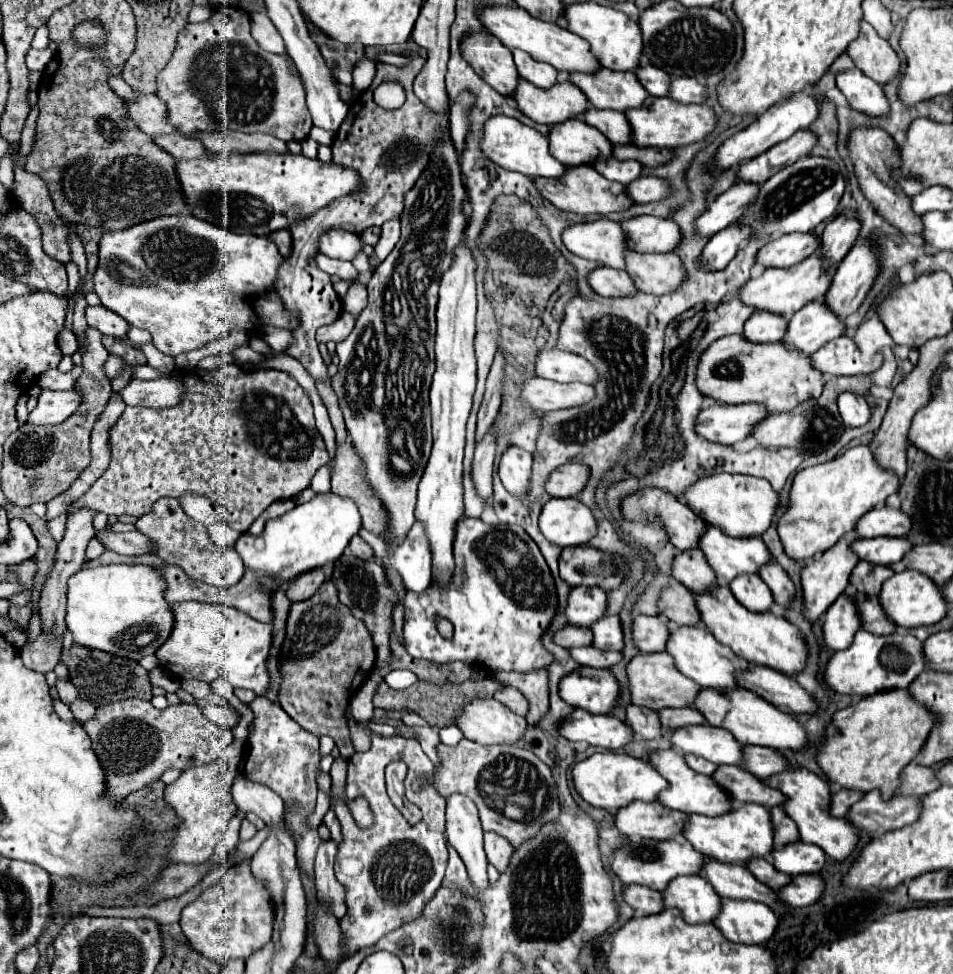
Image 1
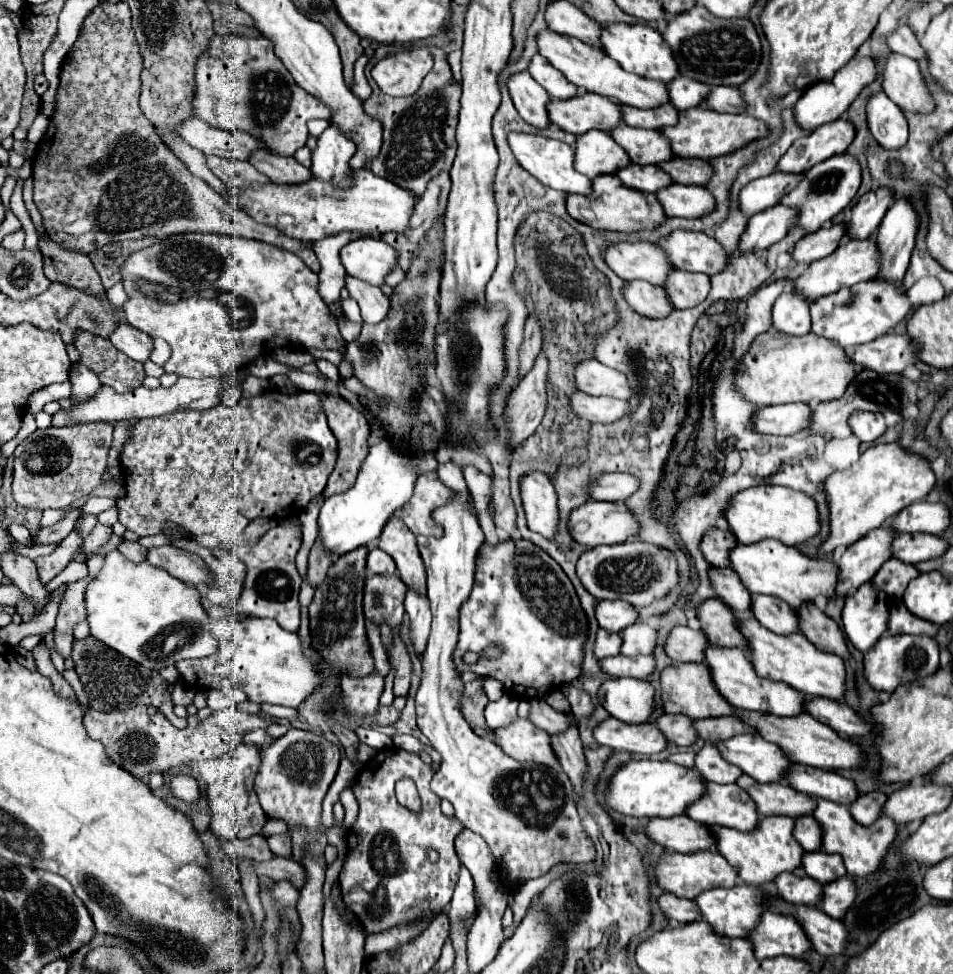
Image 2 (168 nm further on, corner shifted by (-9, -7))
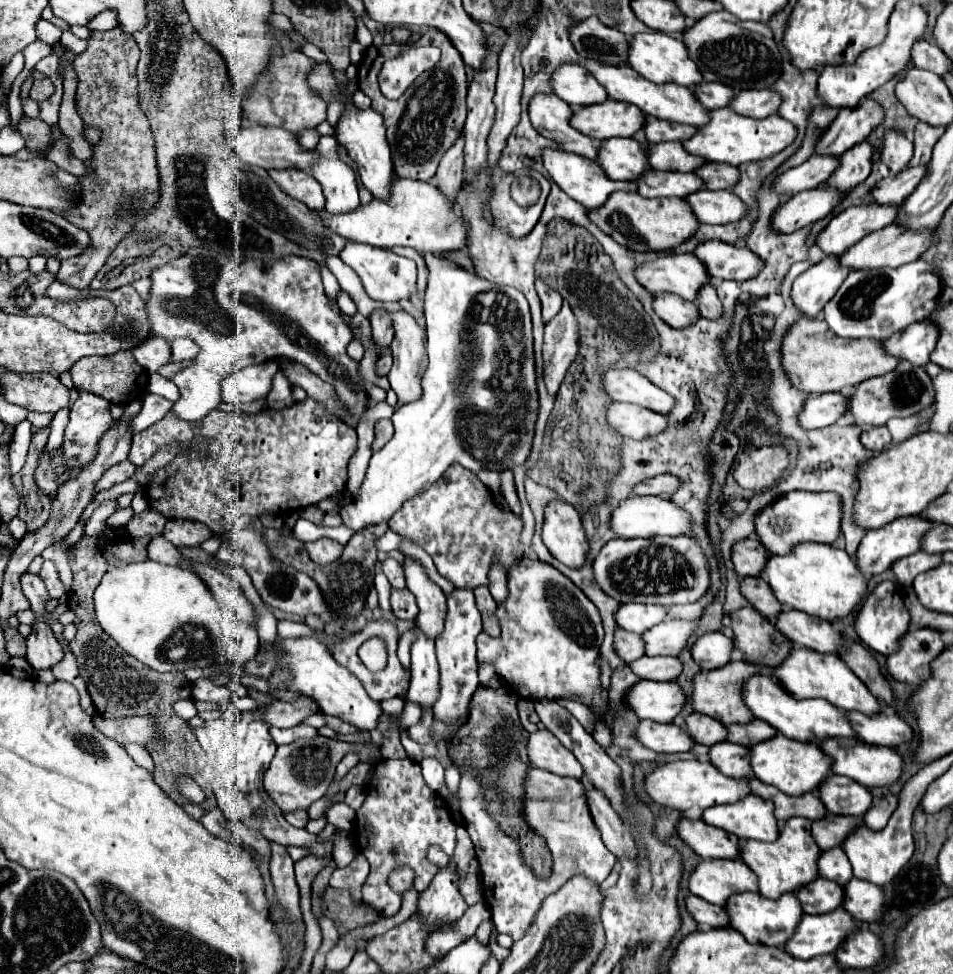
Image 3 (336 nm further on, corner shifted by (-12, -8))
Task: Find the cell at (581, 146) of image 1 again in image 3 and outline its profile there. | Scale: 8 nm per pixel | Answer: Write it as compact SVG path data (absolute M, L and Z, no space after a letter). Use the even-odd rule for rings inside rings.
M607 138L599 144L597 164L613 180L637 180L647 168L647 154L633 138Z

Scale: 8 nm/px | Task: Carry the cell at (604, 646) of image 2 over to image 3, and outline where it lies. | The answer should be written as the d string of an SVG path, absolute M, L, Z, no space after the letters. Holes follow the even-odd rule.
M621 628L615 630L613 648L617 650L617 656L619 656L623 662L627 662L627 664L643 656L643 640L641 640L641 636L629 634L629 632L621 630Z

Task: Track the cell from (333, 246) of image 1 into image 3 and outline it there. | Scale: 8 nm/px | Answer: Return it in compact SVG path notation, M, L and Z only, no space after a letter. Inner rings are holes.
M347 242L347 246L341 250L339 258L359 274L365 292L373 300L399 302L401 298L409 298L409 294L415 290L415 280L417 280L415 262L409 258L403 258L391 250L377 250L377 246Z

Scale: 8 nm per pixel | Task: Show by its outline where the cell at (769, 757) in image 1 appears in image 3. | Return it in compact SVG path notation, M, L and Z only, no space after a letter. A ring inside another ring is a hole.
M837 774L827 776L825 784L821 784L817 792L829 812L843 816L863 816L873 800L865 786Z

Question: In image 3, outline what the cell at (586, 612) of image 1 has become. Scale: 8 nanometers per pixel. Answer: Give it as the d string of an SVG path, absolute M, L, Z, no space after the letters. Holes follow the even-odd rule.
M621 604L615 614L615 622L619 628L633 632L633 634L643 634L651 626L663 622L667 618L667 608L665 606L655 606L655 604Z

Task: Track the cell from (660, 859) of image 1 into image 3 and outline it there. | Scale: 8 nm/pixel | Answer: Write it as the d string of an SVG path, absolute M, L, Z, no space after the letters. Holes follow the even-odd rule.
M741 858L703 860L689 876L689 890L711 904L725 906L731 894L757 890L757 876Z

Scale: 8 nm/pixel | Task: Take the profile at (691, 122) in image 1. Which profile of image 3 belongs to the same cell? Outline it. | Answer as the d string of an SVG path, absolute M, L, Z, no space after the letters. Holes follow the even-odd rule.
M719 108L719 110L709 112L709 118L711 118L711 122L697 128L697 134L693 138L683 140L683 148L689 154L701 156L709 162L739 166L743 162L771 158L773 154L777 154L785 146L789 146L797 134L795 126L777 114L767 116L763 120L755 120L755 118L733 114L733 110L729 110L729 108Z

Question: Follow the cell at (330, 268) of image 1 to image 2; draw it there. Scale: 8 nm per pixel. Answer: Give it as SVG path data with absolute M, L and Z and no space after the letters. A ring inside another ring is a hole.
M346 277L346 289L350 297L354 297L362 309L364 323L378 323L388 317L390 299L374 285L366 285L366 281L358 281L354 277Z

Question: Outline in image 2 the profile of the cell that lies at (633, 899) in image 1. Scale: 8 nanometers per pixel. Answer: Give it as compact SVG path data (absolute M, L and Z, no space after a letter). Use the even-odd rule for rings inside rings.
M664 893L664 895L658 899L658 905L660 905L660 909L662 909L672 921L692 923L692 921L698 921L698 919L700 919L698 905L696 905L692 899L682 899L682 897L674 897L672 893Z

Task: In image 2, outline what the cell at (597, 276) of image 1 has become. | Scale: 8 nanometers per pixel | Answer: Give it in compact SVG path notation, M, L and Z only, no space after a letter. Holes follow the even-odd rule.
M630 281L624 287L624 297L630 307L650 319L666 319L674 305L670 303L666 291L662 287L654 287L646 281Z

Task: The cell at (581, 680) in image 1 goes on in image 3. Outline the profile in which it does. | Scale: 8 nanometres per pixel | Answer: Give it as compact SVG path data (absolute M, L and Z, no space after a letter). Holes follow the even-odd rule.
M641 680L637 686L631 686L625 698L629 698L629 706L641 720L649 718L653 722L671 722L685 702L685 694L675 682L653 682L653 680Z

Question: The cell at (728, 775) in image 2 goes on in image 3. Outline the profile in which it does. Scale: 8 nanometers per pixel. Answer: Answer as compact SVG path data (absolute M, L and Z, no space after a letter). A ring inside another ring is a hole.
M717 742L709 748L709 762L729 778L747 778L751 774L749 750L731 742Z

